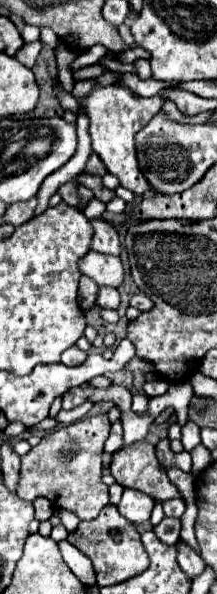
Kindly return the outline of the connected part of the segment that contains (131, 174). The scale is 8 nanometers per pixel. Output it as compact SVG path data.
M94 84L92 90L78 100L84 108L84 114L90 118L90 138L92 138L92 150L102 158L106 164L108 172L114 174L120 180L120 186L132 190L136 196L144 194L154 194L146 178L142 176L136 160L136 148L134 148L134 134L144 128L150 118L162 110L162 106L168 102L162 96L152 96L152 98L142 98L136 96L128 86L122 84L112 84L112 86L102 86Z

